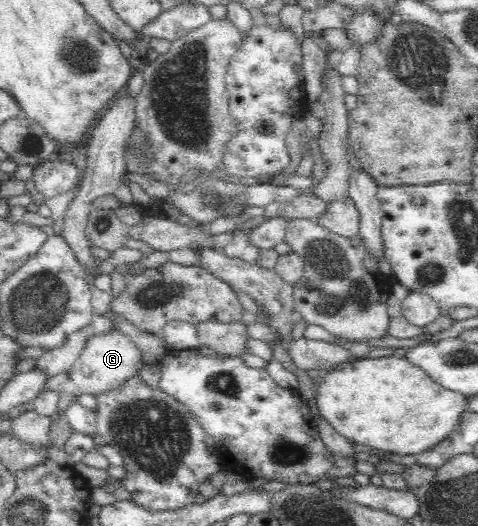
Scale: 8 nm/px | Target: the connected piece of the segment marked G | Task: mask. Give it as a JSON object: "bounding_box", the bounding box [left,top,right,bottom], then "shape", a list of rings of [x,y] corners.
{"bounding_box":[68,331,145,395],"shape":[[[112,331],[108,335],[92,337],[80,353],[79,359],[68,370],[68,377],[78,386],[78,391],[86,395],[106,395],[110,391],[122,389],[130,379],[142,371],[145,363],[142,353],[128,336],[120,331]]]}

